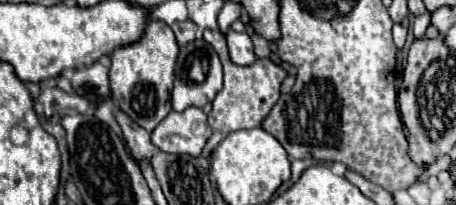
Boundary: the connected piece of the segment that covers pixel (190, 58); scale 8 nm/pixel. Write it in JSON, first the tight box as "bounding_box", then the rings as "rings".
{"bounding_box":[170,36,222,112],"rings":[[[198,36],[194,42],[180,48],[180,56],[176,64],[176,80],[170,94],[172,108],[176,112],[186,110],[188,106],[202,108],[206,102],[212,102],[220,90],[222,90],[222,66],[220,66],[218,54],[214,52],[214,48],[210,48],[210,44],[206,44]]]}

